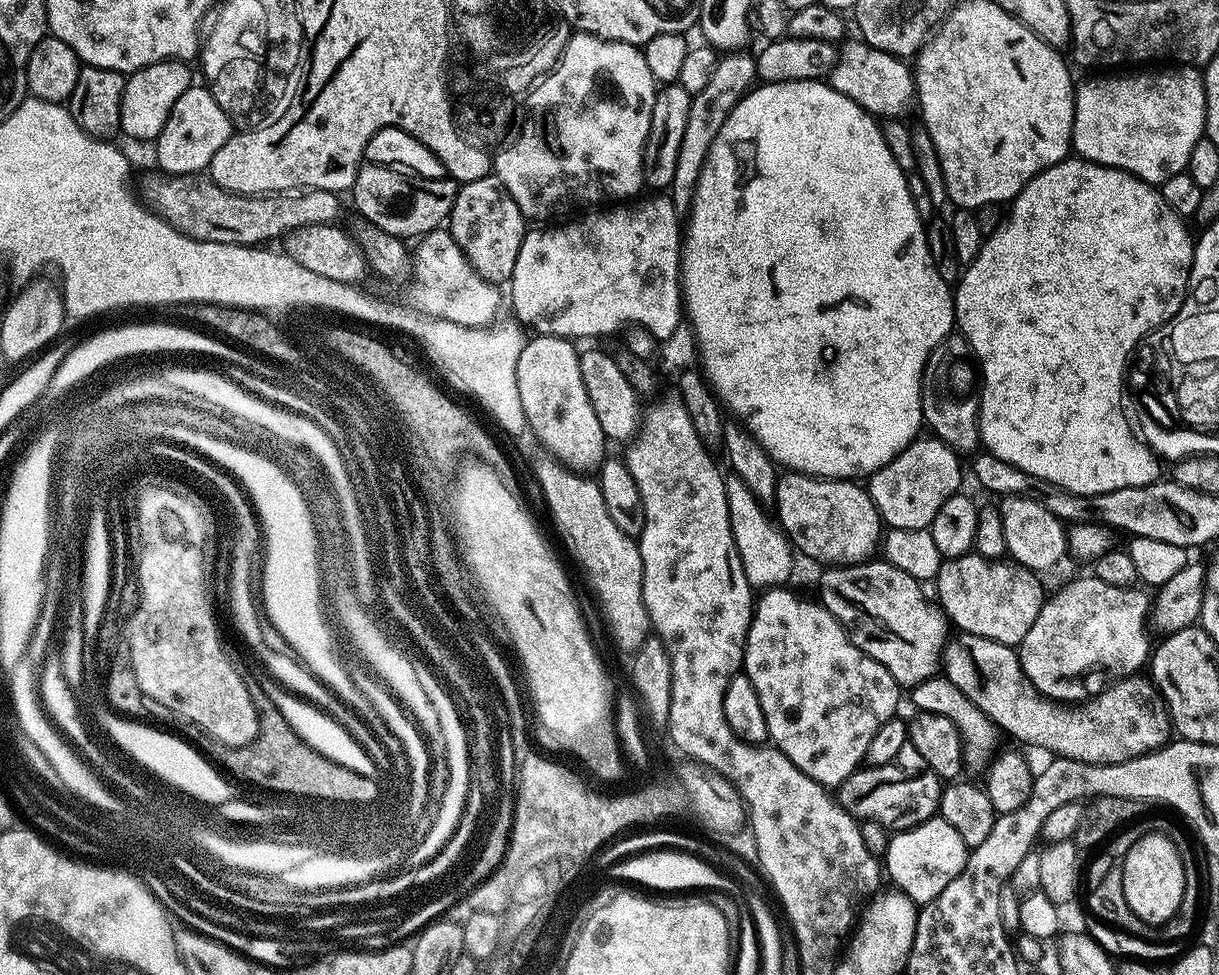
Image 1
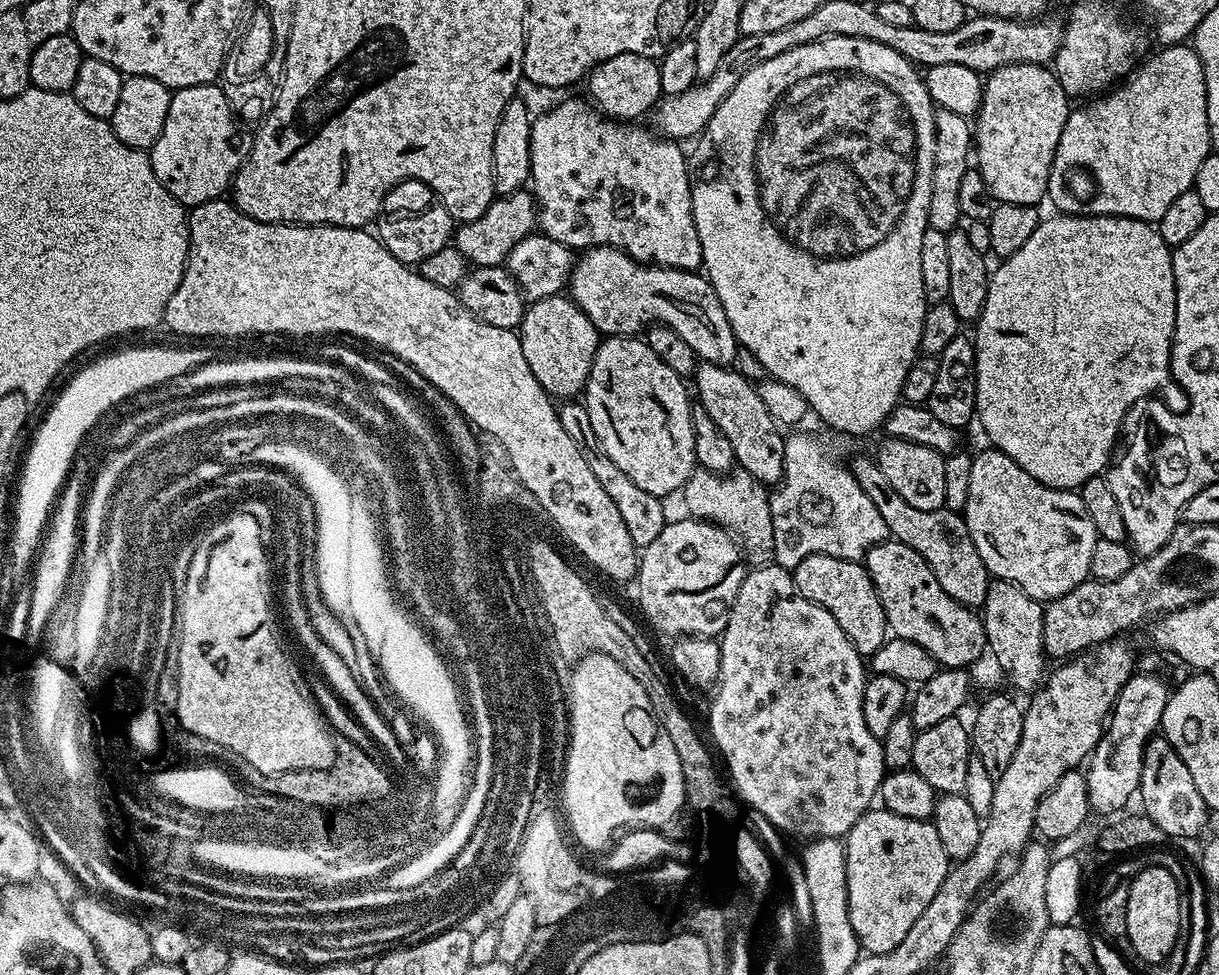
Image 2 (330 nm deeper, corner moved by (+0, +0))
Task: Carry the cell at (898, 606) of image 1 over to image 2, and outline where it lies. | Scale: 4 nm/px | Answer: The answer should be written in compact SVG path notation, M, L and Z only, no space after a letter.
M812 552L802 558L796 568L791 569L791 574L792 581L796 583L796 590L807 600L813 600L818 606L830 610L834 622L842 626L842 630L860 653L877 652L884 641L889 639L890 629L884 607L863 563Z

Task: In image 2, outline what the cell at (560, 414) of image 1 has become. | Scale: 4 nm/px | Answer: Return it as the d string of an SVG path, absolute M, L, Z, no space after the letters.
M551 294L533 299L525 307L518 335L522 358L526 360L526 366L530 366L530 374L534 374L543 392L557 401L560 399L560 402L571 401L583 393L592 355L602 336L571 299Z

